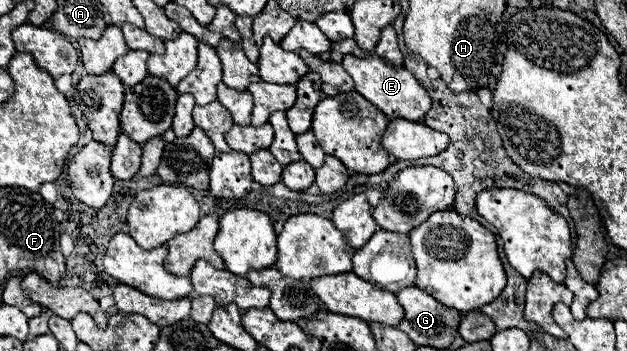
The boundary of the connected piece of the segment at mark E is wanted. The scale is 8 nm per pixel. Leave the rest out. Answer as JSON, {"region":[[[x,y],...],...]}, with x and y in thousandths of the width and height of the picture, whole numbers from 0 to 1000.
{"region":[[[557,154],[547,165],[547,194],[560,211],[566,234],[566,256],[620,336],[646,336],[646,342],[671,348],[687,308],[687,274],[678,262],[678,251],[671,251],[671,239],[665,239],[659,211],[643,188],[627,188],[614,171],[601,171],[601,160],[595,154],[589,154],[585,165],[569,165]]]}

